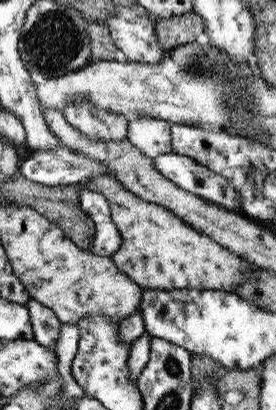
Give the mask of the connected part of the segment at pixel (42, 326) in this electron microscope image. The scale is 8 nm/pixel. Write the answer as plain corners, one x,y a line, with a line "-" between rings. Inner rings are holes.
30,299
26,307
32,319
34,340
46,347
48,351
55,352
56,340
59,337
61,322
53,310
46,308
43,304

